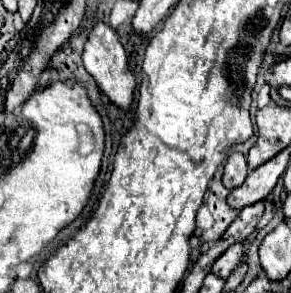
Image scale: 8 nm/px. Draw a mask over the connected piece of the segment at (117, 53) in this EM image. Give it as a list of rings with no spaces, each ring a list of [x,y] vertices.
[[[97,22],[93,26],[93,30],[87,36],[85,42],[85,50],[83,50],[83,66],[85,70],[97,80],[99,88],[123,110],[127,110],[131,106],[133,100],[133,88],[135,88],[135,76],[131,74],[129,66],[127,66],[127,56],[125,50],[119,42],[119,36],[103,22]]]

